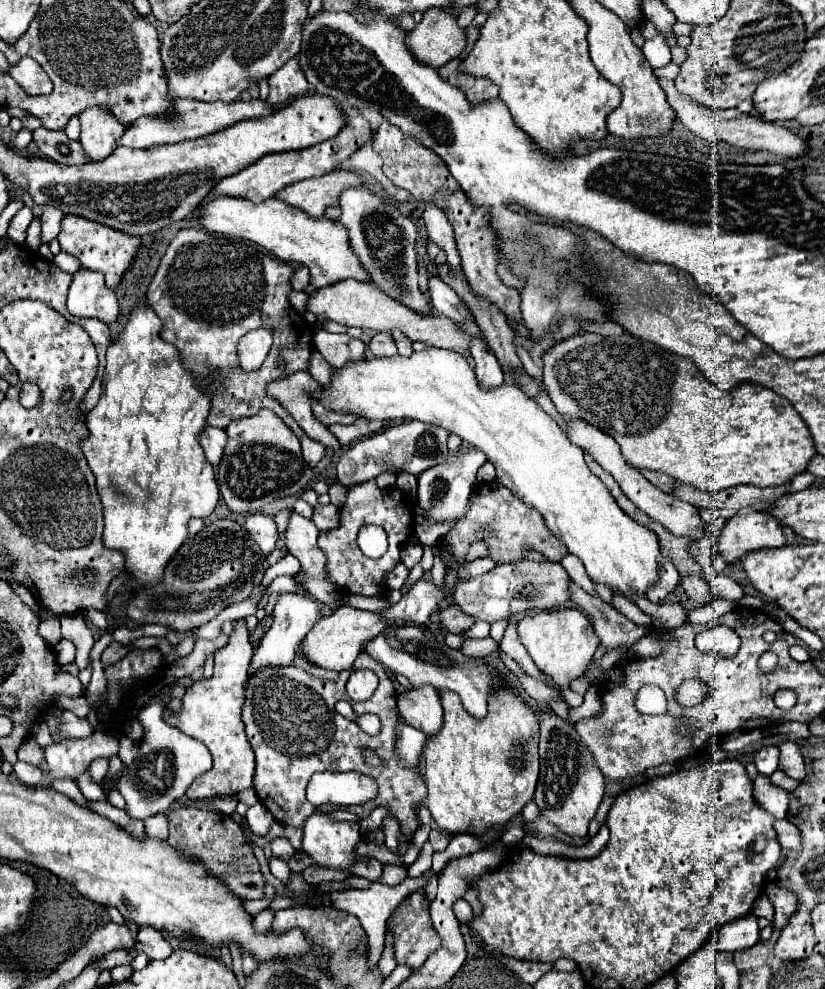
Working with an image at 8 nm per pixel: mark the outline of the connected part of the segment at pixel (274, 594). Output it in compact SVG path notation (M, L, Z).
M283 576L283 578L275 578L271 588L269 588L269 602L267 602L267 614L271 614L273 610L273 604L275 600L279 598L279 594L285 594L285 592L299 592L299 586L293 582L293 578L289 576Z

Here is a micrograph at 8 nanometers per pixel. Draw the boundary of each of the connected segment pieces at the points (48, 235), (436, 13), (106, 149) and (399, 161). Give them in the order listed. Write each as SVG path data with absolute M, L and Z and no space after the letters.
M45 206L43 216L41 216L41 244L49 244L53 238L57 238L59 228L61 228L61 220L63 220L63 212L59 208L53 206Z
M429 8L417 28L407 34L405 44L417 60L441 68L463 52L465 32L457 26L457 18L443 8Z
M93 106L79 114L81 118L81 144L91 160L105 160L115 150L117 138L125 132L125 126L115 120L109 108Z
M384 119L377 130L377 144L373 140L373 150L383 158L383 174L399 188L411 192L415 198L423 202L435 202L449 218L453 230L457 248L461 254L461 268L473 288L479 296L489 298L501 312L509 314L517 322L517 332L523 338L529 338L529 330L525 330L525 322L521 322L521 298L519 292L513 288L503 286L503 282L497 278L495 264L497 264L497 246L493 246L493 230L485 226L489 222L489 214L485 210L477 210L477 206L469 206L469 200L465 198L461 186L457 186L457 180L447 172L445 162L433 154L433 150L425 150L419 142L413 142L411 138L405 138L397 126L389 124Z

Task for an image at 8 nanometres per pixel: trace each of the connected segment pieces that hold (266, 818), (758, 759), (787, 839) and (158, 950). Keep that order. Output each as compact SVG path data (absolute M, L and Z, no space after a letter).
M257 802L255 806L251 806L245 818L247 818L247 824L249 824L251 832L253 832L255 836L259 836L259 838L261 838L261 836L267 836L271 824L275 822L273 816L269 814L269 810L265 810L265 806L263 806L261 802Z
M761 745L753 754L753 762L763 776L771 776L777 770L779 748L777 746Z
M787 818L777 820L773 826L775 826L777 842L781 844L781 848L785 848L785 850L801 848L801 836L799 836L799 830L797 830Z
M146 926L139 929L135 950L147 954L149 960L165 960L173 952L169 942L157 930Z

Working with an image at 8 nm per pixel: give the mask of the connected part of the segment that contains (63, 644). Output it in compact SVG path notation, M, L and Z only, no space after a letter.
M61 640L57 646L55 646L55 656L57 656L57 662L59 664L69 664L75 660L75 646L73 642L69 640Z

